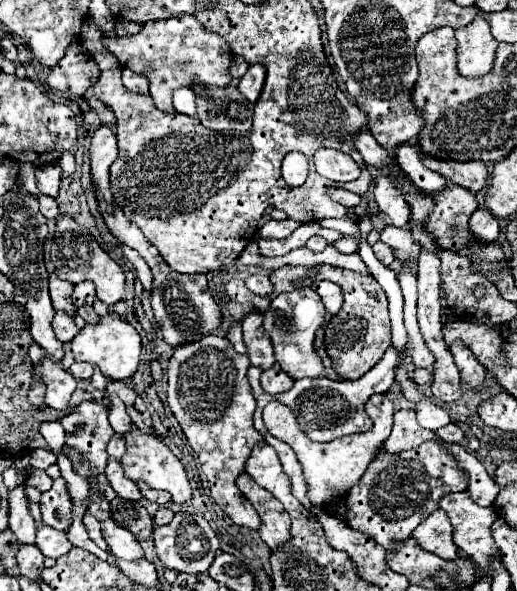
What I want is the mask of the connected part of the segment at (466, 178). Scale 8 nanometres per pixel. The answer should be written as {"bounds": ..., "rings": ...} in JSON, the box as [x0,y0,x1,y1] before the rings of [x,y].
{"bounds":[420,150,488,192],"rings":[[[420,150],[420,158],[426,168],[440,172],[452,184],[458,184],[472,192],[486,186],[488,172],[484,162],[442,162],[438,158],[430,158],[430,154],[422,154],[422,150]]]}

